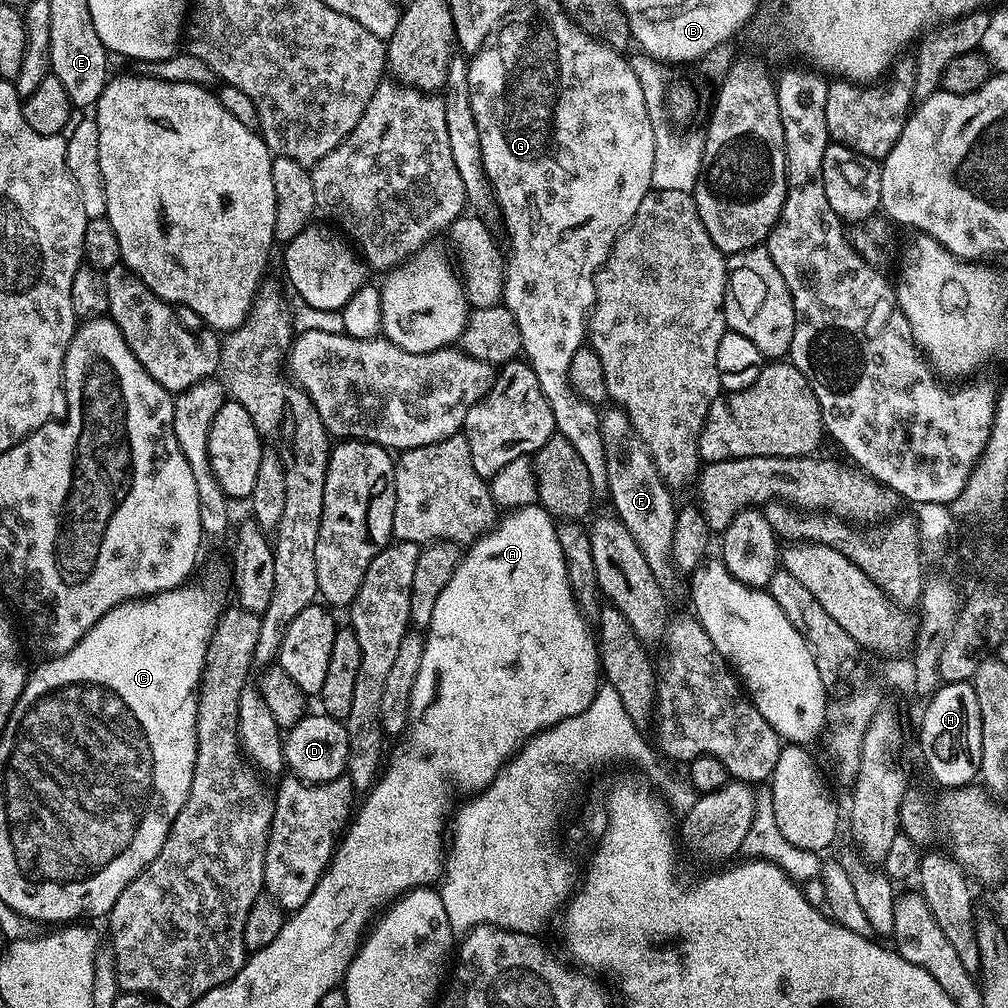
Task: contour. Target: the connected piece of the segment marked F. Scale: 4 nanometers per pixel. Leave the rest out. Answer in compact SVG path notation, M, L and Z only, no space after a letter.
M612 406L609 409L600 417L600 433L602 446L606 446L606 476L610 501L616 506L615 517L634 538L657 582L663 589L671 590L678 577L676 560L672 556L678 504L672 501L673 493L658 474L630 418L621 408Z

